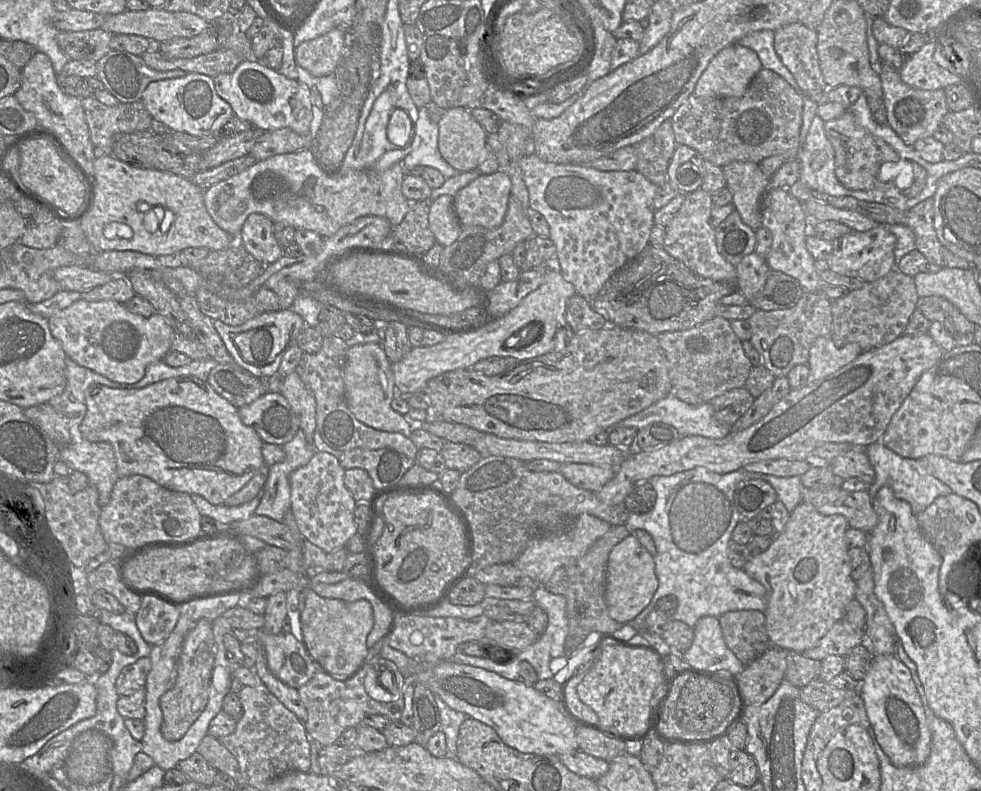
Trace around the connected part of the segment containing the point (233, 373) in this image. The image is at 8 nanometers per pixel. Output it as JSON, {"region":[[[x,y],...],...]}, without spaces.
{"region":[[[219,364],[208,376],[207,382],[233,406],[240,408],[264,395],[264,382],[237,364]]]}

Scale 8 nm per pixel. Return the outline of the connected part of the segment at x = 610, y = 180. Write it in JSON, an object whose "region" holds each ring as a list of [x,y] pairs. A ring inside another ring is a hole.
{"region":[[[528,152],[520,159],[520,167],[524,174],[524,181],[529,193],[530,209],[541,213],[547,220],[550,227],[550,239],[556,246],[557,259],[561,266],[561,273],[566,281],[571,283],[576,293],[586,299],[592,299],[604,286],[604,284],[620,269],[637,257],[650,243],[650,235],[654,222],[655,209],[654,198],[659,189],[650,182],[643,174],[636,170],[630,171],[600,171],[584,164],[556,164],[543,161],[534,152]]]}

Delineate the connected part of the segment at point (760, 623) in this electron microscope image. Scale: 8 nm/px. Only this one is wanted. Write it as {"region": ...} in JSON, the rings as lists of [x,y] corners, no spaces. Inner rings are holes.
{"region":[[[735,610],[718,618],[726,645],[744,665],[748,665],[772,645],[764,612]]]}

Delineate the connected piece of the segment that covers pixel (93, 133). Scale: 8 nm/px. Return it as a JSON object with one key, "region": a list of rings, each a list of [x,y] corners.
{"region":[[[96,97],[82,99],[91,141],[99,154],[111,155],[116,136],[151,131],[152,115],[141,100],[107,106]]]}

